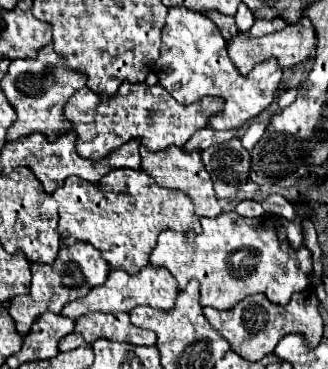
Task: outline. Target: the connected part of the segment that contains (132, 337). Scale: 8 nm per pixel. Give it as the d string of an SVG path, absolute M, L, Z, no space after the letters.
M87 313L79 317L73 333L59 341L59 351L73 351L81 345L91 345L97 339L147 347L155 345L157 341L155 333L135 327L127 313Z

